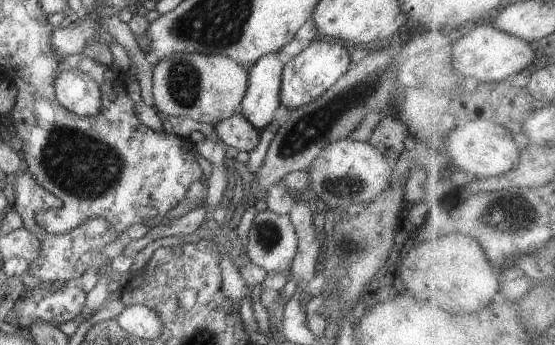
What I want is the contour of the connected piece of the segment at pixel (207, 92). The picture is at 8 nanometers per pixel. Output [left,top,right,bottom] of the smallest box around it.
[152,53,247,127]

